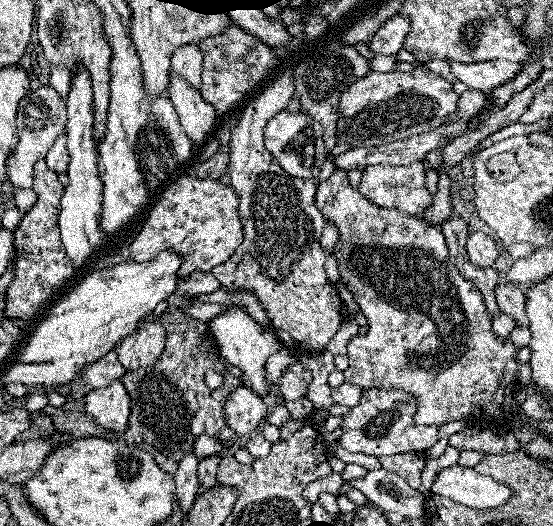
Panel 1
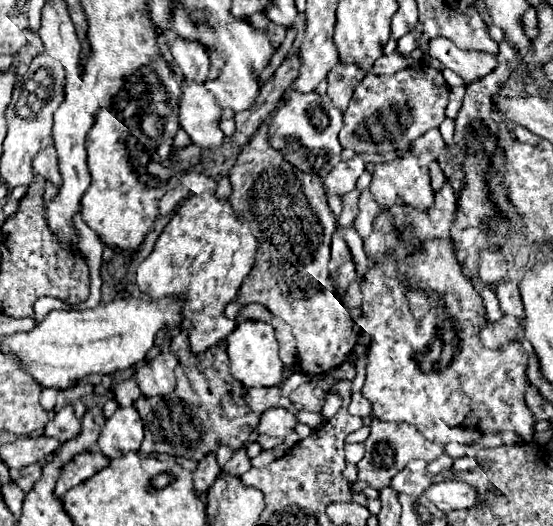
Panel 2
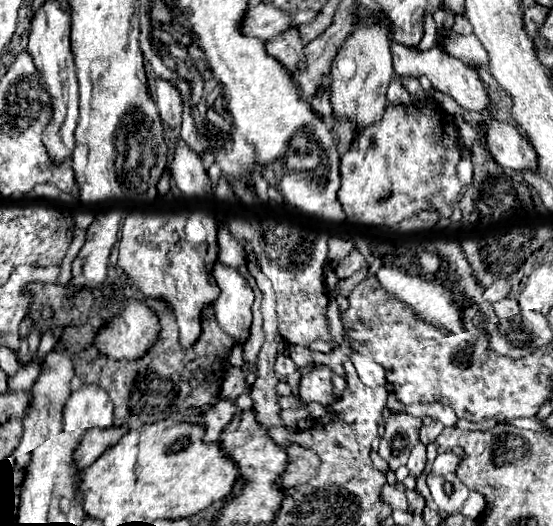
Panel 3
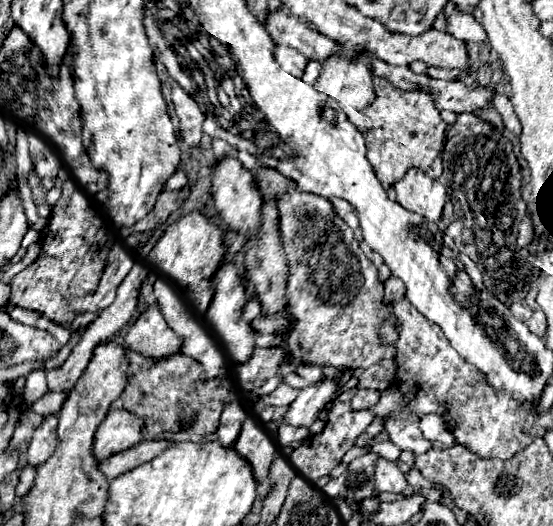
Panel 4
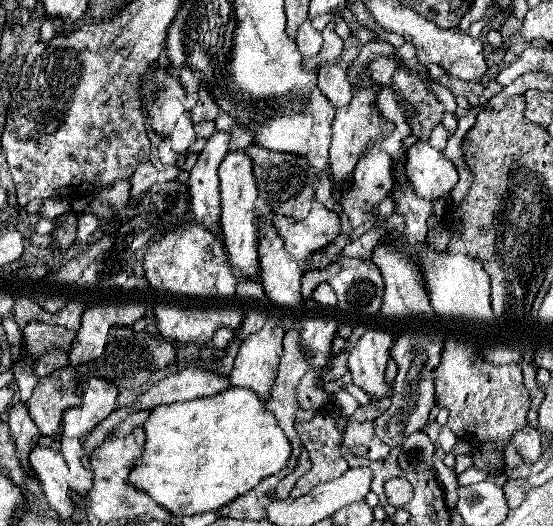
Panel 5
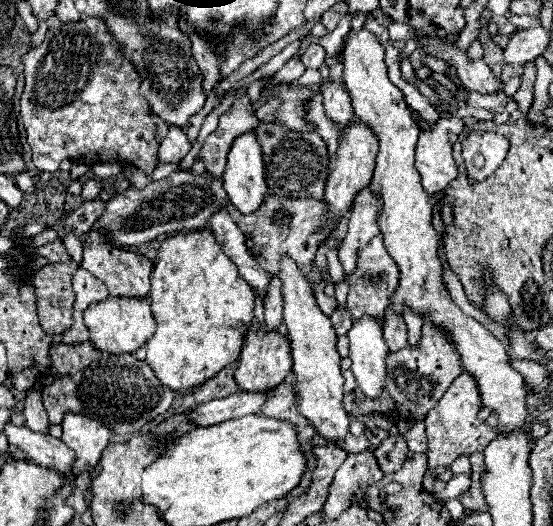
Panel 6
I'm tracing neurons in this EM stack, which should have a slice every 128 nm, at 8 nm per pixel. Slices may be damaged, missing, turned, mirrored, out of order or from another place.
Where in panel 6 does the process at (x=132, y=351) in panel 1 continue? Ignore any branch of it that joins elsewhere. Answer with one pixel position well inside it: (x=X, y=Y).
(x=126, y=274)

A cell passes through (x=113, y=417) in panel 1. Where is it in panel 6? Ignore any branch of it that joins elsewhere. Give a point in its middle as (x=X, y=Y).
(x=88, y=439)

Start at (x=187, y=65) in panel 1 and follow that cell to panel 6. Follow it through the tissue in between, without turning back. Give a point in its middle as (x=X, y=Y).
(x=176, y=147)

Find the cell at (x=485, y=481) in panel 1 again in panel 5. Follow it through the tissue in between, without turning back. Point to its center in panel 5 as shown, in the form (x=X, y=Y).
(x=294, y=513)

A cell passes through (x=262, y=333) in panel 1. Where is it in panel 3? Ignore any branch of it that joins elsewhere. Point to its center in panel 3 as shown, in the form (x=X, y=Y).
(x=234, y=312)

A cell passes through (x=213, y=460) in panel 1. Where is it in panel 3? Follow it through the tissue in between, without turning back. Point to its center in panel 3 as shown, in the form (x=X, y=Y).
(x=264, y=396)

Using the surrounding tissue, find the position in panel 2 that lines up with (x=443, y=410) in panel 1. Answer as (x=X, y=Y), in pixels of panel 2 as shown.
(x=437, y=405)

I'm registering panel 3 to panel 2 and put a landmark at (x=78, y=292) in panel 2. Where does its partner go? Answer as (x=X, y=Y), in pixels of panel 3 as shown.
(x=51, y=260)

